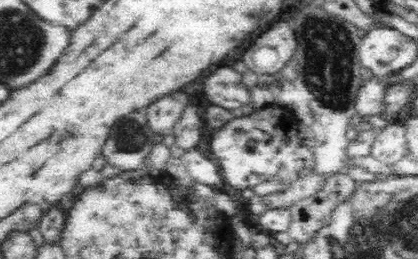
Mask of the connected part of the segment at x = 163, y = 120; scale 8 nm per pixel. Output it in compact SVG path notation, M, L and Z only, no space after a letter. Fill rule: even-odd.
M182 91L160 97L148 109L142 109L147 117L148 129L168 143L171 138L171 129L184 113L186 105L188 105L188 97Z

